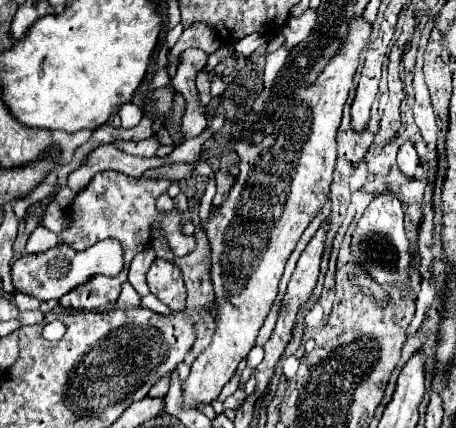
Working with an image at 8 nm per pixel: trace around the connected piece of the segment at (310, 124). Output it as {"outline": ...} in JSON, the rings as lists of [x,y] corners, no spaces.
{"outline":[[[364,18],[350,22],[350,32],[338,50],[338,54],[330,60],[330,64],[320,72],[314,84],[306,88],[298,88],[294,94],[288,94],[288,106],[276,122],[276,128],[270,136],[266,136],[260,144],[242,142],[236,146],[240,158],[240,174],[236,176],[236,184],[244,192],[230,192],[218,212],[210,214],[208,240],[212,246],[212,284],[216,292],[216,302],[220,308],[220,316],[216,318],[216,334],[212,344],[194,360],[190,368],[190,376],[184,382],[184,406],[196,408],[196,404],[210,404],[218,398],[224,384],[234,376],[236,366],[244,360],[250,348],[256,344],[258,330],[264,324],[266,314],[278,294],[278,282],[284,274],[284,266],[288,256],[294,252],[302,232],[320,214],[322,206],[328,202],[332,172],[336,166],[336,132],[342,120],[342,108],[348,98],[348,90],[352,86],[354,72],[358,68],[358,58],[362,48],[370,40],[370,24]]]}

